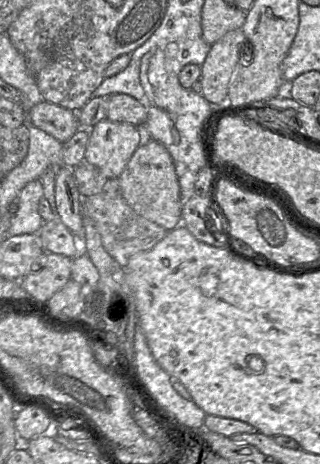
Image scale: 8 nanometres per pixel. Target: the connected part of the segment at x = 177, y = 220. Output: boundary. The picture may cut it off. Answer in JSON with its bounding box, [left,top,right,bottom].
[118,137,181,231]

